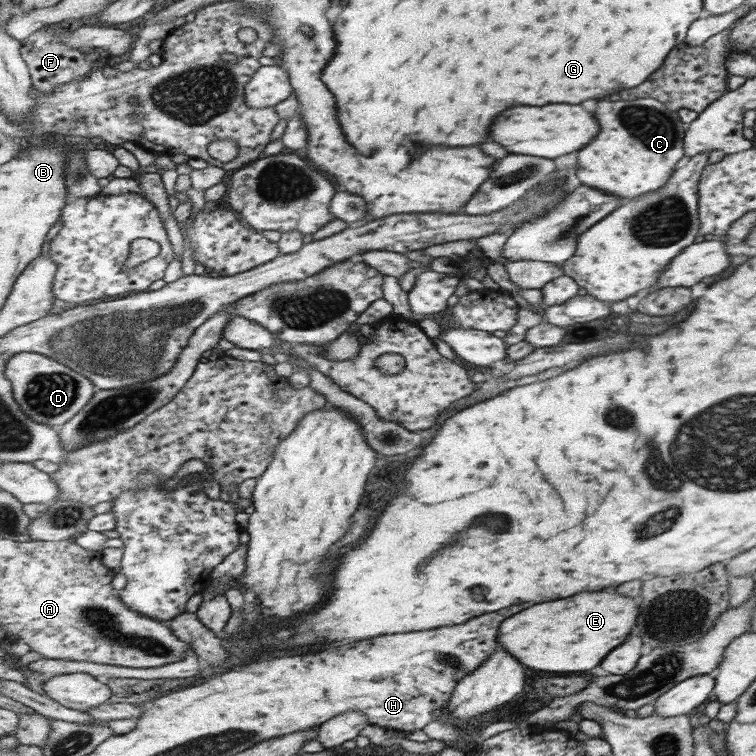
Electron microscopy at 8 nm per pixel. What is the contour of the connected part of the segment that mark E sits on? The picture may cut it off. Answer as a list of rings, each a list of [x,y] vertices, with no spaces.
[[[597,590],[575,598],[535,604],[503,622],[499,642],[523,664],[547,672],[595,672],[609,652],[621,646],[637,626],[639,602],[619,592]]]

